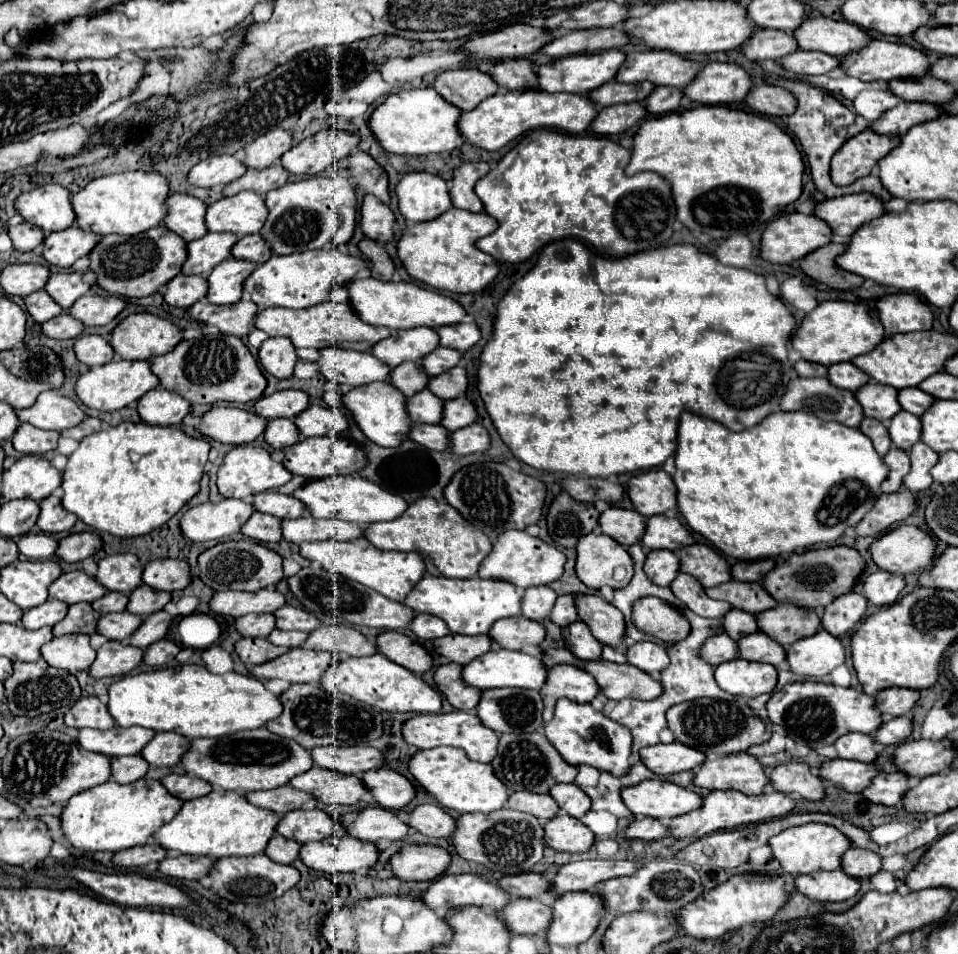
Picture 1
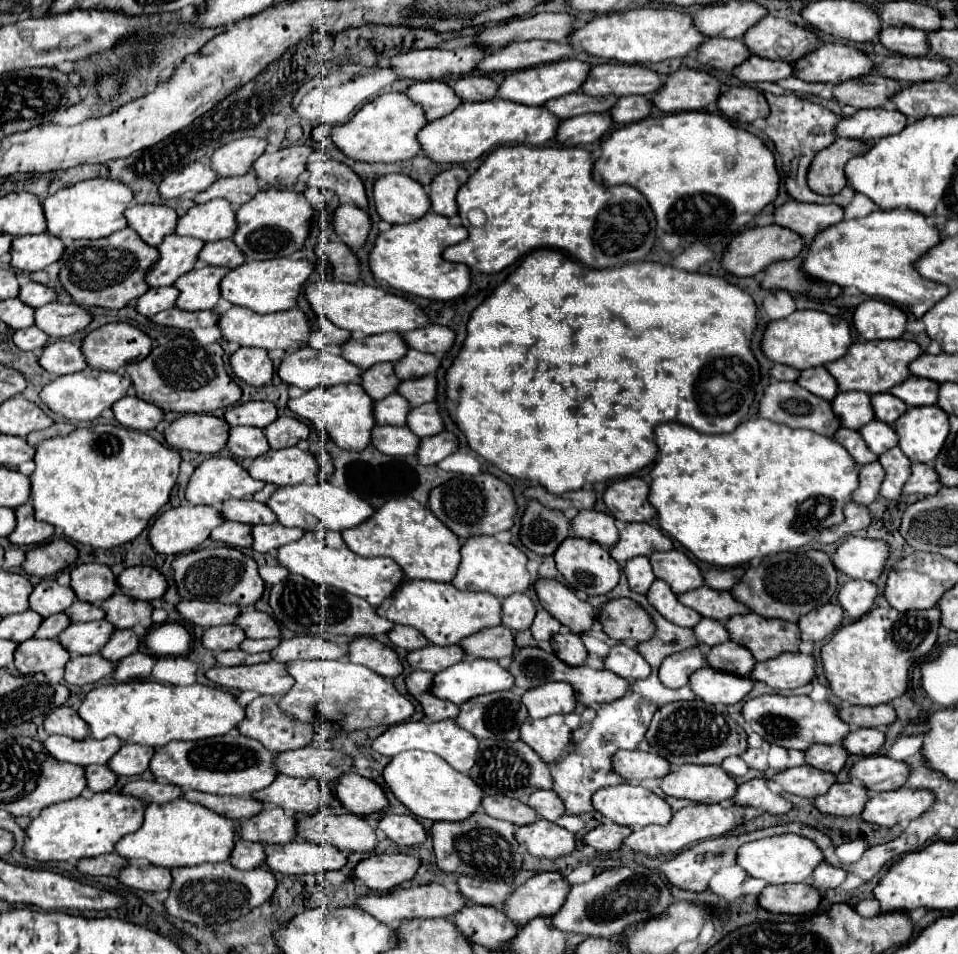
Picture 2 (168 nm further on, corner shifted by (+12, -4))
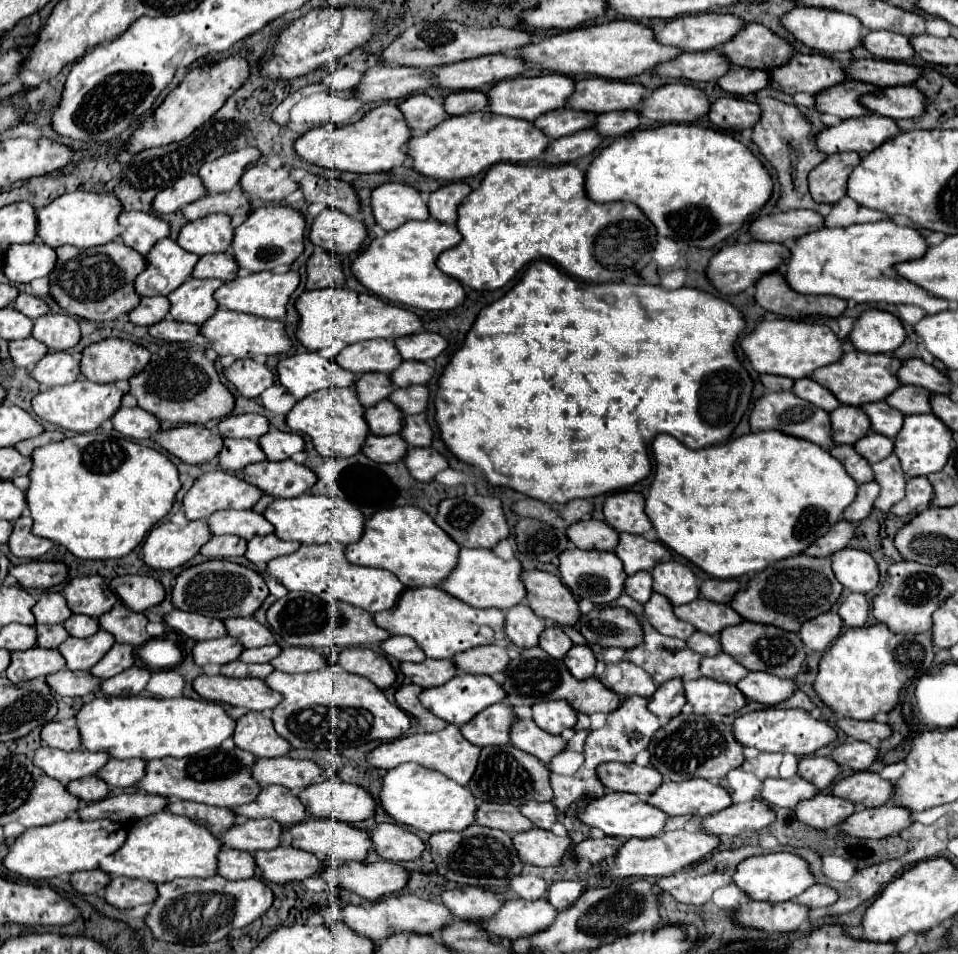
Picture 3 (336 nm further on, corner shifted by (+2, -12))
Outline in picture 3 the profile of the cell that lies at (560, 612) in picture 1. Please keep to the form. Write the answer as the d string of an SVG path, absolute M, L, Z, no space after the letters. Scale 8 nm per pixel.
M549 625L549 627L541 633L539 645L541 645L541 649L543 649L545 653L549 653L549 655L555 657L555 659L563 659L565 653L573 647L571 639L569 639L569 637L563 633L563 629L557 627L557 625Z

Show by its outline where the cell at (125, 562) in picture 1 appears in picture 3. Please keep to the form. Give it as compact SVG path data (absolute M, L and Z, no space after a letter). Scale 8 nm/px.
M101 575L71 579L65 587L65 599L73 613L83 613L89 617L99 617L117 603L115 593L111 593Z

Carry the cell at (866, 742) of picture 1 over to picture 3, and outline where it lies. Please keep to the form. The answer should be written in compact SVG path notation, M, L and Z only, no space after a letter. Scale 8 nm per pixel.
M803 757L799 759L799 775L823 791L833 787L839 775L839 763L831 757Z

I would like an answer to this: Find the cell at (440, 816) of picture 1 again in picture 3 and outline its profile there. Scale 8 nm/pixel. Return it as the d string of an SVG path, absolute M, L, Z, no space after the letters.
M381 823L371 831L371 839L377 847L377 853L389 861L405 863L419 859L425 851L425 843L405 827L397 823Z

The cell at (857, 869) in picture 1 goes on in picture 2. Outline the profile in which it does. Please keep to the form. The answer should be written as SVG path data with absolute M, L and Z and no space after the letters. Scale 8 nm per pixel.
M825 861L813 871L811 875L811 887L819 889L819 891L829 891L829 889L837 889L843 881L845 881L847 873L839 867L831 867Z

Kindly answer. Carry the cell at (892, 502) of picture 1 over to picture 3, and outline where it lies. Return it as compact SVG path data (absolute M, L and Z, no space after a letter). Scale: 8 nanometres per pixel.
M841 519L827 535L823 535L819 541L815 541L811 545L811 549L807 549L805 553L813 555L813 557L831 557L833 553L847 547L853 537L855 537L855 523Z

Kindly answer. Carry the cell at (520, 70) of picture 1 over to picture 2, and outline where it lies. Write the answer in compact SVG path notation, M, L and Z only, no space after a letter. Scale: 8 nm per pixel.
M467 75L455 81L455 95L461 101L489 101L497 93L497 83L487 75Z

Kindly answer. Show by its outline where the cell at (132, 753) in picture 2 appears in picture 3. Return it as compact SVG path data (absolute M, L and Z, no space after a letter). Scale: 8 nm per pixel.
M109 759L109 763L97 773L103 781L107 781L113 787L131 787L141 781L145 773L147 761L115 761Z

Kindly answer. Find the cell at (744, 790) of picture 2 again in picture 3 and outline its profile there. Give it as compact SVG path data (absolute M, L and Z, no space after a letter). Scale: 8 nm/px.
M753 799L745 803L735 803L711 817L705 817L701 829L719 837L731 837L747 827L761 831L775 823L775 819L775 811L769 805L763 805L763 799Z

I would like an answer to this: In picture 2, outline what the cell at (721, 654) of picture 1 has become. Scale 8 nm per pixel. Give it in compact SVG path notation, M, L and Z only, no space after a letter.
M689 649L689 653L673 653L659 667L659 681L669 689L679 689L689 683L689 673L705 665L705 657L699 649Z

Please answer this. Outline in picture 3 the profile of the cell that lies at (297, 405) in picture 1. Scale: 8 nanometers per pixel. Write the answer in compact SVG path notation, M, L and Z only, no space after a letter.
M257 413L245 415L229 415L219 423L219 431L223 437L245 437L259 439L269 431L269 421Z

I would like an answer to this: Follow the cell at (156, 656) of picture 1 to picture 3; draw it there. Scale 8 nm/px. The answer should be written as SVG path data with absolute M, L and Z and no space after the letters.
M135 665L115 677L109 677L107 681L103 681L101 689L107 695L139 695L147 687L149 679L151 679L151 671Z

